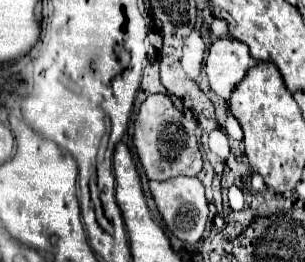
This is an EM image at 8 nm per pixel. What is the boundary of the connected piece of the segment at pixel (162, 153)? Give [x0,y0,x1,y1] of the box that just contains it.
[133,93,203,179]

